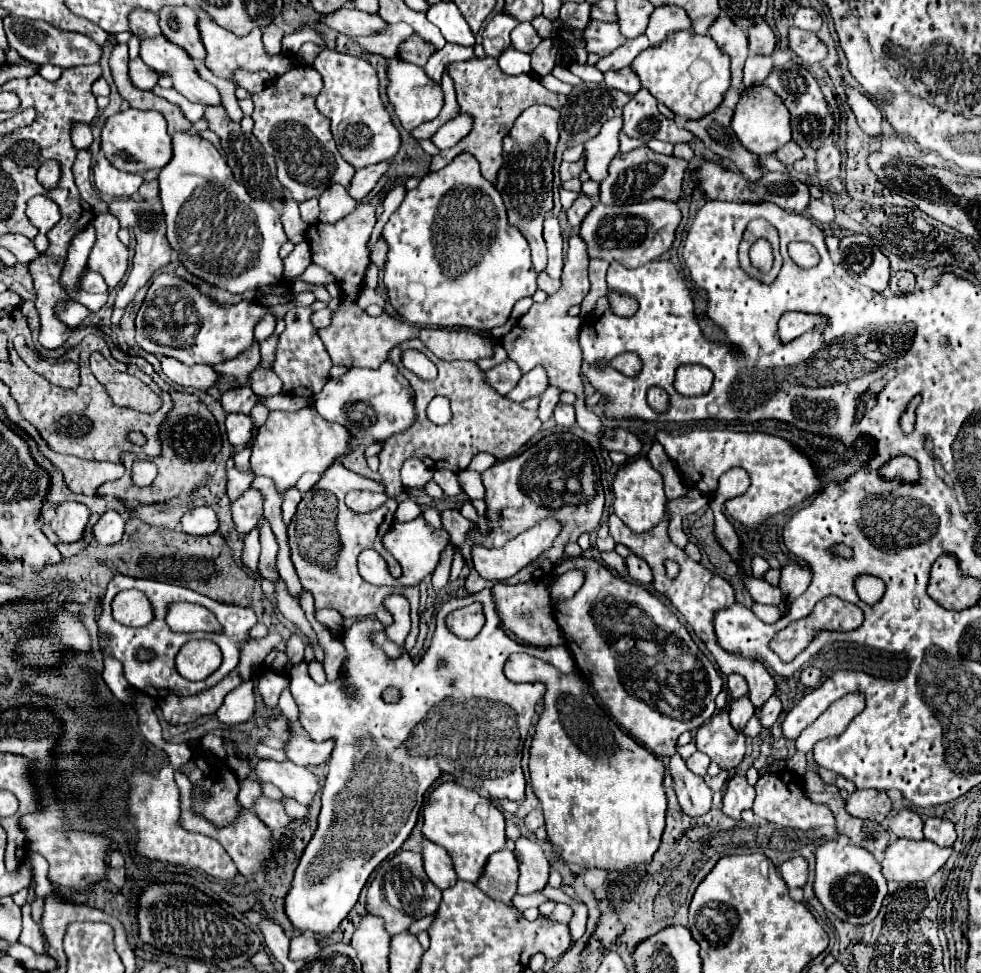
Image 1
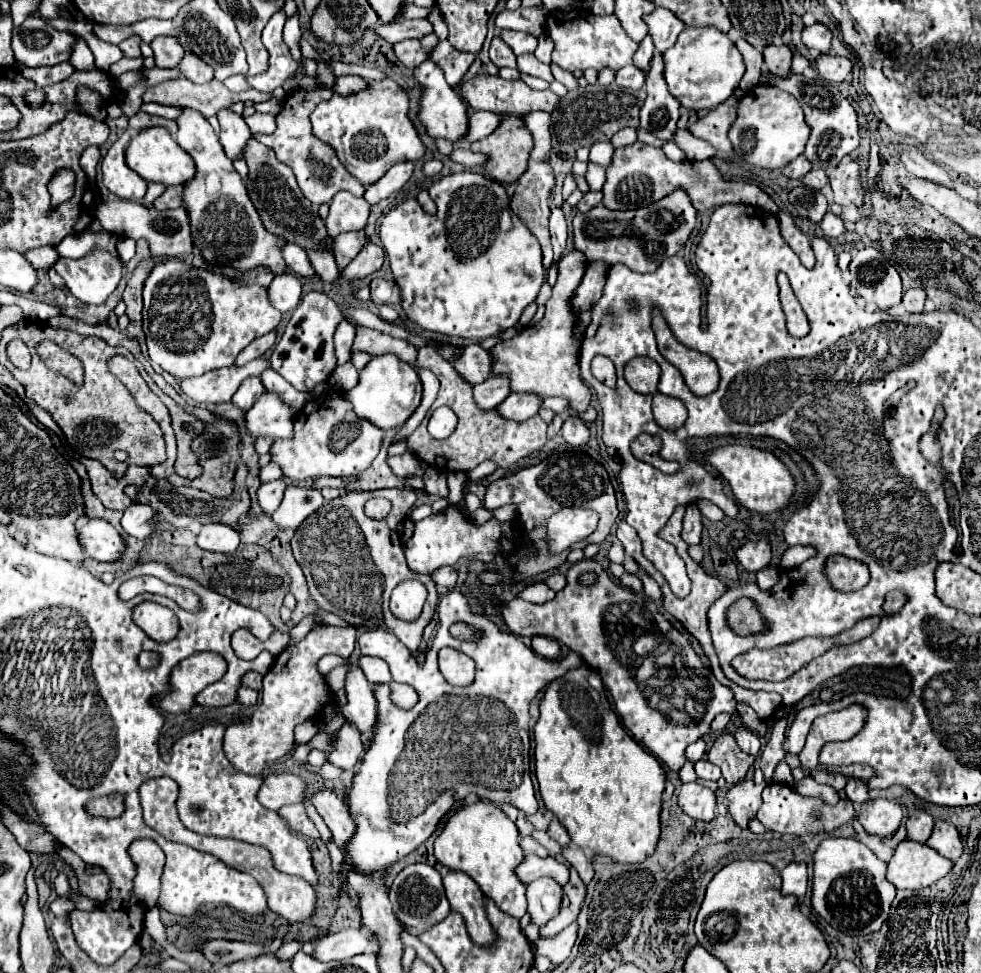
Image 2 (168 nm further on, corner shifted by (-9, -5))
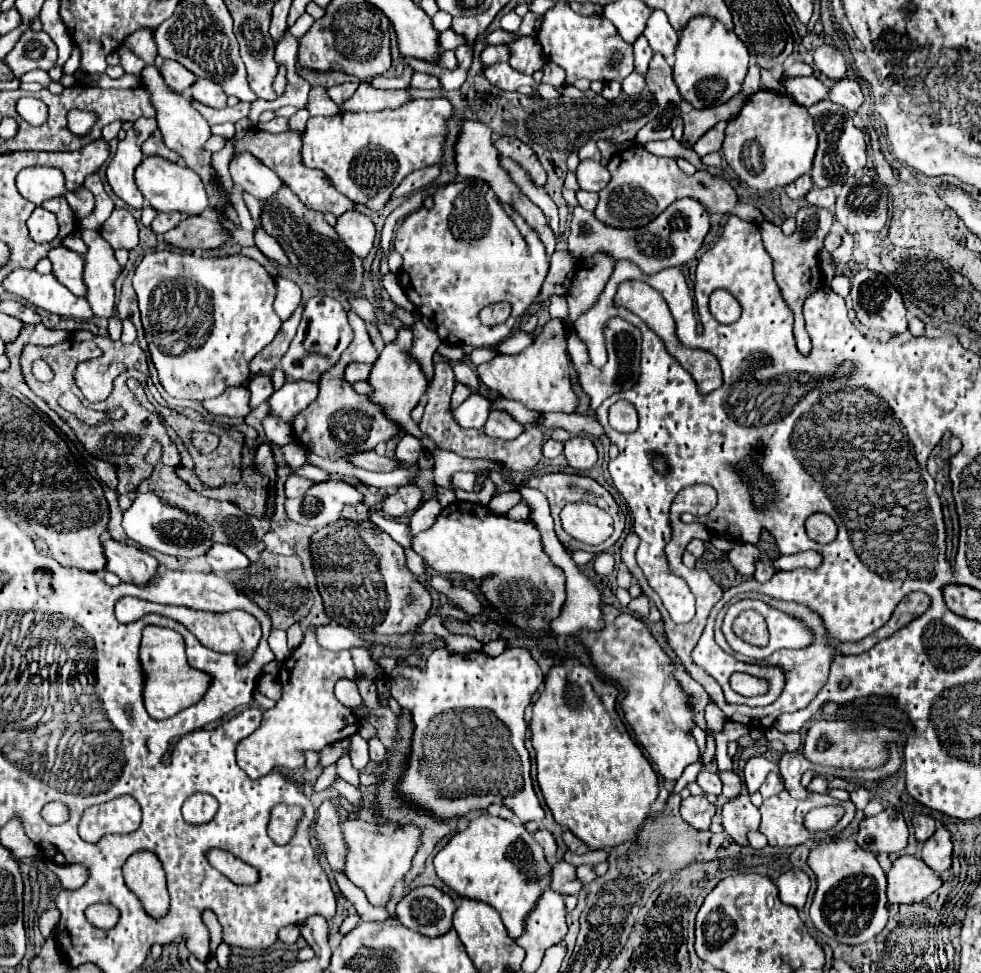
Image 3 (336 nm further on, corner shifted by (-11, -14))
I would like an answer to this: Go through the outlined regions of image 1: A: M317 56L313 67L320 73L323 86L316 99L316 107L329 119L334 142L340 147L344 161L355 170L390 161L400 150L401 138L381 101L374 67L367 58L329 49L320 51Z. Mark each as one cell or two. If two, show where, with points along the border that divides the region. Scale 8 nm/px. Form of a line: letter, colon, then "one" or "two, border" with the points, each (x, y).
A: one

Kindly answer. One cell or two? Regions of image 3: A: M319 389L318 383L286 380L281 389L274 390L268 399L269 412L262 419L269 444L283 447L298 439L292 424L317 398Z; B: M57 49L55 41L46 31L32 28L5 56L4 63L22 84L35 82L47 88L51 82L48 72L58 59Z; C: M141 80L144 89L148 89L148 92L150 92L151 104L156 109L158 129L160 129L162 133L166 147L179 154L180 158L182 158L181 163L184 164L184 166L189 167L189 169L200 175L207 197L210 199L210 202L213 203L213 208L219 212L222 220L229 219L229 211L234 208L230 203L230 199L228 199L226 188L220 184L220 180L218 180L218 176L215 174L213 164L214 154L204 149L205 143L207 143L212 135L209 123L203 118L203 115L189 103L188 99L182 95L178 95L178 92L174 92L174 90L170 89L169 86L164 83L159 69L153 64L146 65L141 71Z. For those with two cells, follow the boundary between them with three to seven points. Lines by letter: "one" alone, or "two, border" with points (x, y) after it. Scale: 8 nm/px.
A: two, border (268, 414), (280, 421), (291, 426)
B: two, border (47, 72), (34, 68), (19, 78)
C: one

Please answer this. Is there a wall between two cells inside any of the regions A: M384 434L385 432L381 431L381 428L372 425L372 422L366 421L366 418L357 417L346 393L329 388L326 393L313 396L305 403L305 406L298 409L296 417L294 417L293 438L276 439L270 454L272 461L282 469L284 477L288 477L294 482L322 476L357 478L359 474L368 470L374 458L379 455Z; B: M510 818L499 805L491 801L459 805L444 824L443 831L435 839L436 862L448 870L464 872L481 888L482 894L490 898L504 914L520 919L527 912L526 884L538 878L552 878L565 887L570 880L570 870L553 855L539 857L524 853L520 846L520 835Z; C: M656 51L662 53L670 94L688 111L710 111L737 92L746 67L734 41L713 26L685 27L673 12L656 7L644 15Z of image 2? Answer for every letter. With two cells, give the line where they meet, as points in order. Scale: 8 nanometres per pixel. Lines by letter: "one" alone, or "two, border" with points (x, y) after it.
A: one
B: two, border (526, 855), (515, 868), (516, 876), (525, 885)
C: two, border (685, 27), (676, 37), (674, 44), (662, 53)

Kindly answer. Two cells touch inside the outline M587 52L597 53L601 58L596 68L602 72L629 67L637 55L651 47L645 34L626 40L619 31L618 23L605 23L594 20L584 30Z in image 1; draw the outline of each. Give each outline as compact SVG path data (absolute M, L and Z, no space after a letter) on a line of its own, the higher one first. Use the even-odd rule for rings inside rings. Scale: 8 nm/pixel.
M594 20L584 30L587 52L597 53L600 58L609 55L624 45L626 37L619 31L618 23L605 23Z
M645 34L639 35L635 39L625 41L620 48L614 49L611 54L599 59L595 67L602 72L629 67L636 56L648 47L651 47L648 37Z

